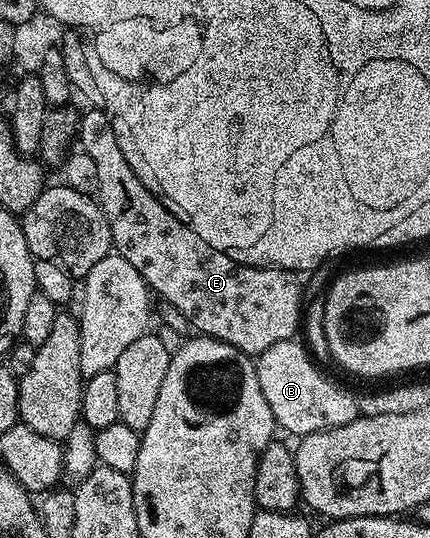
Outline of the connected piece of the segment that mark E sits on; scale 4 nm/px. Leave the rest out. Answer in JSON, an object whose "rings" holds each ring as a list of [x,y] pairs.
{"rings":[[[89,107],[82,112],[76,140],[81,141],[80,152],[89,153],[96,166],[99,181],[95,197],[109,224],[113,236],[112,248],[120,257],[127,259],[127,263],[131,263],[139,275],[143,275],[150,290],[164,304],[179,307],[198,334],[231,343],[231,347],[250,355],[259,355],[267,351],[267,347],[275,347],[275,343],[291,341],[298,336],[303,325],[303,301],[301,303],[301,285],[297,282],[299,277],[296,272],[233,261],[227,254],[220,253],[199,239],[199,235],[195,235],[189,225],[165,209],[161,200],[142,183],[135,171],[131,171],[131,163],[127,163],[119,147],[112,120],[104,108]]]}

